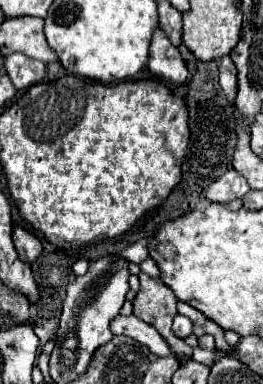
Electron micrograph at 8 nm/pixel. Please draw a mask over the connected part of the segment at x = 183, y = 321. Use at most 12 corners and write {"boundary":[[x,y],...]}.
{"boundary":[[184,315],[174,317],[172,331],[186,339],[192,335],[192,323]]}

